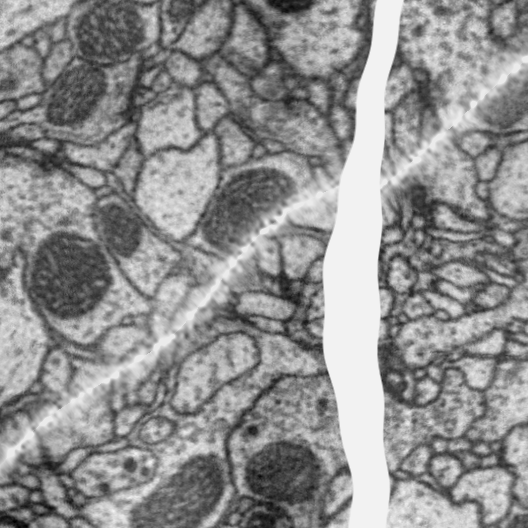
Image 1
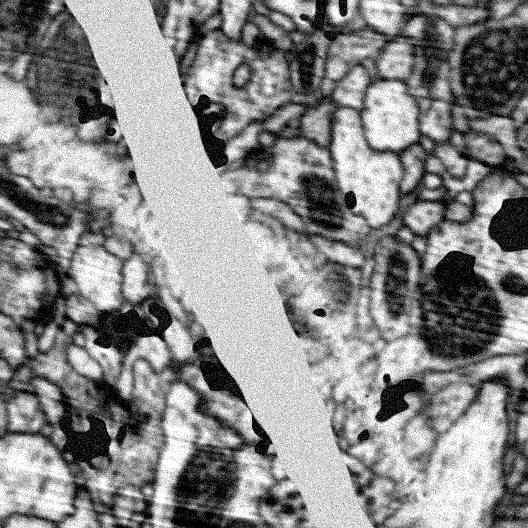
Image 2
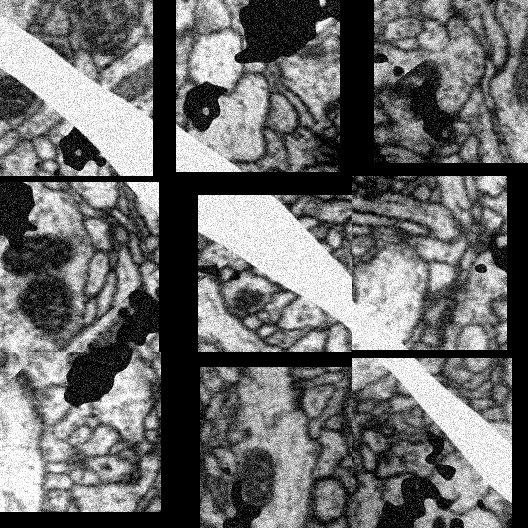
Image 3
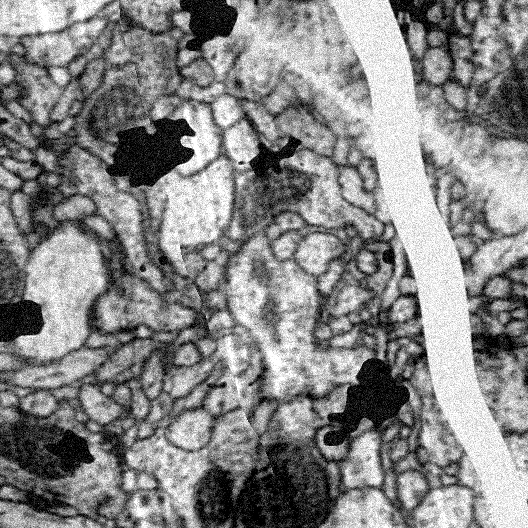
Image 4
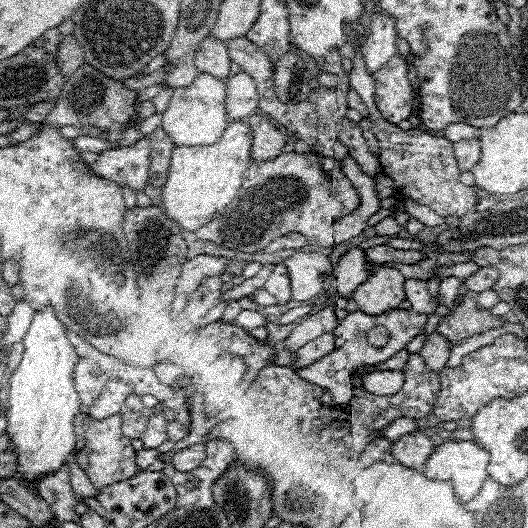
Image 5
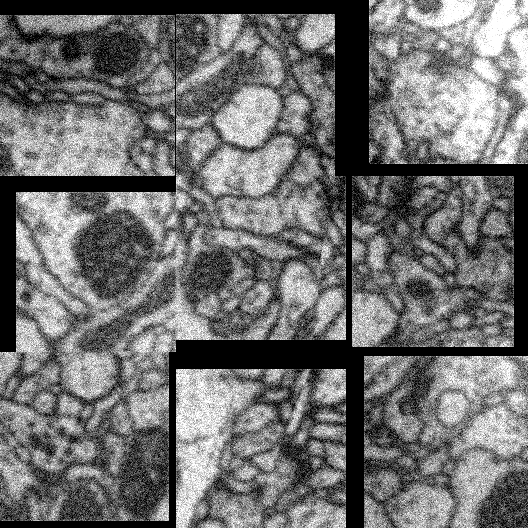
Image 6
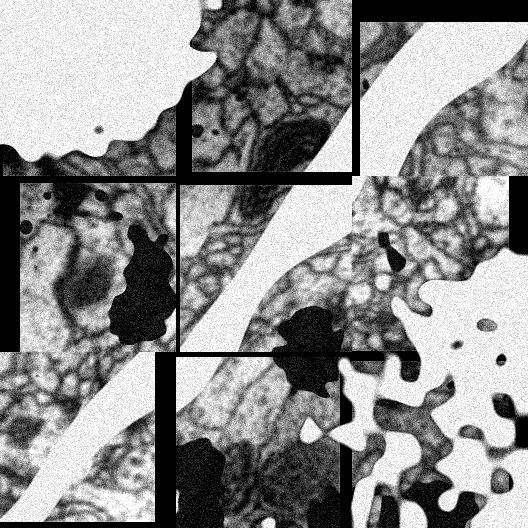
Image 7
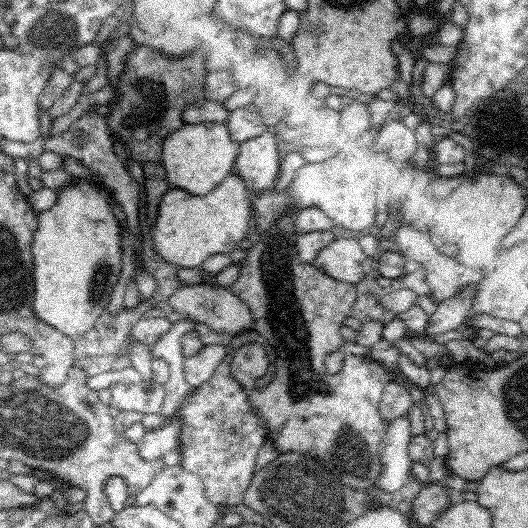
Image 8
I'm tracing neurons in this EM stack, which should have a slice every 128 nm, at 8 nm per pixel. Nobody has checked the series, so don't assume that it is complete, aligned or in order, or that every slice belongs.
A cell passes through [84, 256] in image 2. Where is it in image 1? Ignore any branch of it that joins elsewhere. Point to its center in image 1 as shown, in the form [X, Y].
[417, 306]

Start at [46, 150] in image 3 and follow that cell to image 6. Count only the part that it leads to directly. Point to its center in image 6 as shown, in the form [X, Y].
[157, 122]

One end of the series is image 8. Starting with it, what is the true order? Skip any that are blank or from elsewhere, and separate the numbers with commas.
8, 4, 7, 1, 5, 2, 6, 3

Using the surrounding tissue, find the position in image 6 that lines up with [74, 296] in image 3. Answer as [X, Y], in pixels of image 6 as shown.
[142, 251]

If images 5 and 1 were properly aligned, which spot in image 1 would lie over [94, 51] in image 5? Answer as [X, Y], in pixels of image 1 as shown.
[82, 51]

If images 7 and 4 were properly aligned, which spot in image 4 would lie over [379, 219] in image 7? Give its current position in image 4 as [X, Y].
[347, 215]

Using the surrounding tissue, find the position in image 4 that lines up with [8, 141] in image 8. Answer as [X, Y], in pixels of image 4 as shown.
[0, 159]

